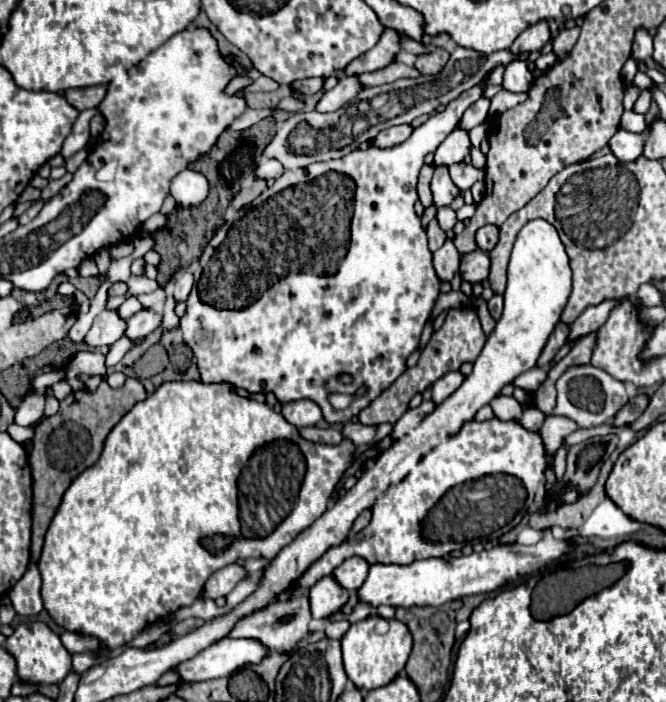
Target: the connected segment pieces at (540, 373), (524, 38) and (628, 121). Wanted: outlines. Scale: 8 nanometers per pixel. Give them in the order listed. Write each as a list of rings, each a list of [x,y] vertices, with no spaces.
[[[535,367],[535,369],[529,369],[529,371],[525,371],[523,375],[519,375],[519,377],[513,381],[513,385],[515,385],[515,387],[521,387],[521,389],[525,389],[525,391],[533,391],[533,393],[535,393],[545,379],[547,379],[547,371]]]
[[[539,21],[531,27],[527,27],[511,45],[511,53],[513,55],[521,55],[521,53],[531,53],[531,51],[539,51],[547,45],[549,41],[549,27],[545,21]]]
[[[625,111],[623,117],[621,117],[621,123],[623,127],[627,127],[629,131],[643,131],[643,127],[647,127],[645,123],[645,117],[635,113],[635,111]]]

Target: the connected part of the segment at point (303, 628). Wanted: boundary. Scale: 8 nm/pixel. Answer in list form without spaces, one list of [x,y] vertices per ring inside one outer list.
[[[301,595],[297,599],[285,599],[285,601],[273,603],[271,607],[265,607],[263,611],[255,611],[255,615],[251,615],[251,619],[243,619],[243,623],[239,623],[239,627],[235,627],[235,631],[231,631],[229,637],[235,637],[235,639],[239,639],[239,637],[259,639],[271,651],[287,653],[307,635],[309,621],[311,621],[309,597]]]

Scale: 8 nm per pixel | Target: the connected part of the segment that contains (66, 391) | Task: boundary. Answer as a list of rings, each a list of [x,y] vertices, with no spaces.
[[[59,381],[55,385],[51,385],[47,391],[45,391],[45,397],[55,397],[55,399],[62,401],[66,396],[72,393],[70,385],[64,381]]]

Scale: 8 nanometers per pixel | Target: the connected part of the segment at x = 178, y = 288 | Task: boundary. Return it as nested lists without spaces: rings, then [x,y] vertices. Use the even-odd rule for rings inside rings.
[[[185,269],[185,271],[181,271],[181,275],[175,281],[175,291],[173,291],[175,299],[185,301],[189,291],[191,291],[191,287],[193,287],[193,273],[189,269]]]

